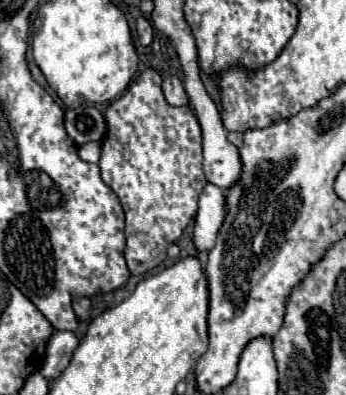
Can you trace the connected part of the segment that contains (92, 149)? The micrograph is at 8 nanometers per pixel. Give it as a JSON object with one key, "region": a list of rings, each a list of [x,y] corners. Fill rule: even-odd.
{"region":[[[96,141],[96,143],[86,143],[86,145],[82,145],[78,153],[80,153],[80,157],[82,157],[84,161],[88,161],[88,163],[98,163],[100,151],[102,151],[102,143]]]}

